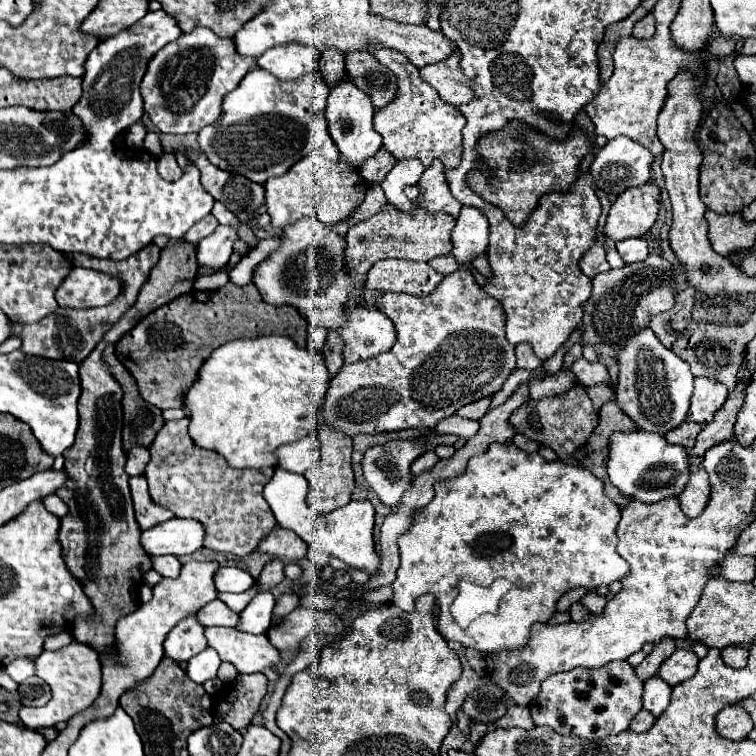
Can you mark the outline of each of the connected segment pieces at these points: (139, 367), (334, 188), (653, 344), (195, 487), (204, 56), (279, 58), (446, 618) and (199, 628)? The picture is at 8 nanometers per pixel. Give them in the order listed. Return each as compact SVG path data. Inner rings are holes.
M228 282L224 292L190 292L158 310L144 316L124 338L116 342L116 358L134 376L140 396L160 408L182 408L182 398L198 374L198 366L212 354L218 344L226 344L236 338L256 338L280 334L296 342L298 348L308 342L306 318L290 306L270 306L262 300L256 286L250 282L244 288ZM242 298L248 298L246 302ZM218 302L218 306L214 306Z
M310 154L298 160L286 174L270 178L264 184L266 210L272 218L274 230L280 230L282 226L304 216L318 216L324 224L338 224L354 214L354 210L364 202L370 186L372 184L360 174L360 170L348 166L344 160L326 160Z
M642 328L638 334L634 334L616 354L616 358L620 368L616 402L640 430L666 434L686 420L694 376L690 366L672 350L662 346L650 328Z
M188 418L166 422L150 444L150 462L144 470L148 490L158 506L174 512L176 518L198 520L206 532L204 548L230 552L236 556L252 554L276 526L276 518L262 496L274 468L234 470L210 450L198 450L188 436Z
M196 26L192 32L180 34L174 42L158 50L148 62L148 70L140 82L144 110L160 132L200 132L218 120L224 96L234 90L254 66L256 58L238 54L232 38L220 38L210 28Z
M288 42L286 46L272 46L258 58L258 66L282 80L296 80L318 68L320 52L314 46Z
M512 442L494 444L486 454L470 458L464 474L436 482L432 502L416 510L408 532L398 538L400 568L392 584L394 606L413 612L418 597L434 594L442 616L438 630L446 640L456 640L482 654L522 648L530 626L548 622L564 592L580 586L594 590L628 574L628 562L616 552L618 522L620 508L606 498L602 480L590 470L560 460L546 462L540 454L518 450Z
M186 618L174 626L170 632L172 640L164 642L164 656L174 662L188 662L192 656L202 652L208 642L204 636L204 626L194 618Z

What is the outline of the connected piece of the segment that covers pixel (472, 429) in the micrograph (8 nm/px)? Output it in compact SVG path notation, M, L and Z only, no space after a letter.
M456 414L452 418L444 418L442 422L436 424L436 428L432 430L430 436L444 436L444 434L456 434L460 438L472 438L480 428L480 422L476 420L466 420L466 418L458 418Z

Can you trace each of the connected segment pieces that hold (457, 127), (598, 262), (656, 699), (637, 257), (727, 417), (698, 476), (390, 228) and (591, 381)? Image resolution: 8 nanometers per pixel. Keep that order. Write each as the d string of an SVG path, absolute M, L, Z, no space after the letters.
M366 46L366 50L398 76L398 94L394 102L388 108L376 110L374 116L374 126L382 134L384 148L396 160L418 158L424 166L430 166L434 158L440 158L446 170L458 166L462 156L462 128L466 124L462 112L456 106L442 102L438 92L430 84L422 82L420 70L402 52L382 46Z
M596 240L594 250L586 252L586 254L580 258L578 266L580 266L580 270L582 270L588 278L594 278L596 274L610 270L610 264L606 262L606 246Z
M654 676L654 678L650 678L650 680L644 682L642 704L644 704L644 708L646 708L652 716L658 718L658 716L668 708L670 694L672 694L672 688L670 688L668 684L664 684L662 678Z
M628 238L628 240L622 240L622 242L616 244L616 250L618 250L618 254L622 256L622 260L626 264L642 262L648 256L648 248L646 248L646 240L644 238Z
M744 388L742 390L734 390L730 392L726 404L722 406L722 410L718 410L716 418L704 426L704 430L698 434L694 448L690 450L690 456L704 456L704 452L708 448L712 448L714 444L720 444L726 438L732 438L732 430L734 430L734 418L740 410L744 402Z
M694 470L690 472L690 480L684 486L684 490L678 494L680 508L688 518L696 518L708 502L710 496L710 482L708 474L704 470Z
M386 204L380 212L374 216L358 222L352 226L346 234L346 260L352 276L356 278L356 288L352 290L354 298L360 298L364 294L364 286L358 286L360 280L366 276L368 268L376 264L382 258L404 258L404 260L416 260L416 262L428 262L436 256L450 254L452 252L452 228L456 226L456 220L450 218L450 214L430 214L422 208L414 208L412 212L402 212L392 204Z
M584 358L574 360L574 364L570 366L570 370L576 374L578 382L582 382L582 386L614 386L606 366L600 362L588 362Z

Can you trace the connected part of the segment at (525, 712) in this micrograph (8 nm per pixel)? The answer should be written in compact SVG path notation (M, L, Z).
M510 706L508 712L496 722L498 728L534 728L532 716L530 716L530 708L528 706Z

